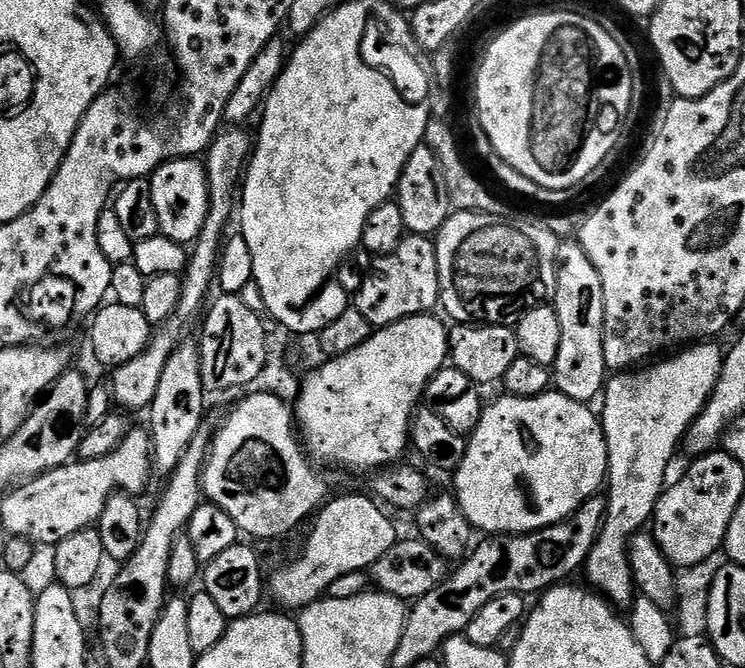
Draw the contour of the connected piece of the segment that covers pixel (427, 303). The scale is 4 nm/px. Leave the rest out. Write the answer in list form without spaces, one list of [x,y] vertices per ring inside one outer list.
[[[405,235],[404,240],[389,256],[375,261],[372,273],[360,284],[360,293],[354,296],[354,307],[366,317],[373,329],[386,328],[389,324],[411,316],[423,316],[440,304],[440,279],[435,243],[429,237]]]

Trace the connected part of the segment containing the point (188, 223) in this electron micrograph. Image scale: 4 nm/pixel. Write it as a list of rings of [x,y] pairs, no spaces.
[[[196,158],[166,160],[152,173],[150,183],[154,211],[158,213],[159,235],[185,246],[195,244],[198,234],[202,234],[202,226],[206,226],[210,206],[207,167]]]

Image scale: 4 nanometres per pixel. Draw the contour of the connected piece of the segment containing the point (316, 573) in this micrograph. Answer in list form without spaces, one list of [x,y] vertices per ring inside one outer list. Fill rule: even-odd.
[[[365,496],[329,499],[315,513],[308,541],[304,544],[304,553],[297,560],[282,565],[273,576],[271,573],[270,596],[281,604],[281,609],[299,610],[308,607],[315,600],[321,599],[328,587],[336,579],[342,578],[342,574],[371,569],[372,564],[378,562],[378,558],[382,558],[382,554],[386,554],[386,550],[396,544],[398,533],[387,516],[389,513],[375,499]]]

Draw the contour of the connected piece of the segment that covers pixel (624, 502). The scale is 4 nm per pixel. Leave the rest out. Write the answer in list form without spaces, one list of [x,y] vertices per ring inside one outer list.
[[[696,342],[677,351],[673,356],[676,357],[666,361],[665,364],[652,362],[639,370],[625,370],[613,375],[607,381],[602,393],[602,401],[604,400],[602,423],[608,447],[606,507],[604,524],[600,527],[598,538],[590,550],[588,561],[584,563],[582,576],[589,580],[585,581],[595,591],[616,606],[631,605],[634,599],[632,571],[628,561],[628,541],[651,521],[652,514],[656,510],[656,503],[660,501],[660,495],[664,492],[666,481],[669,479],[667,478],[668,463],[675,458],[676,448],[678,452],[688,427],[696,421],[698,414],[707,406],[716,380],[720,376],[720,368],[724,364],[722,348],[720,352],[716,342]]]

